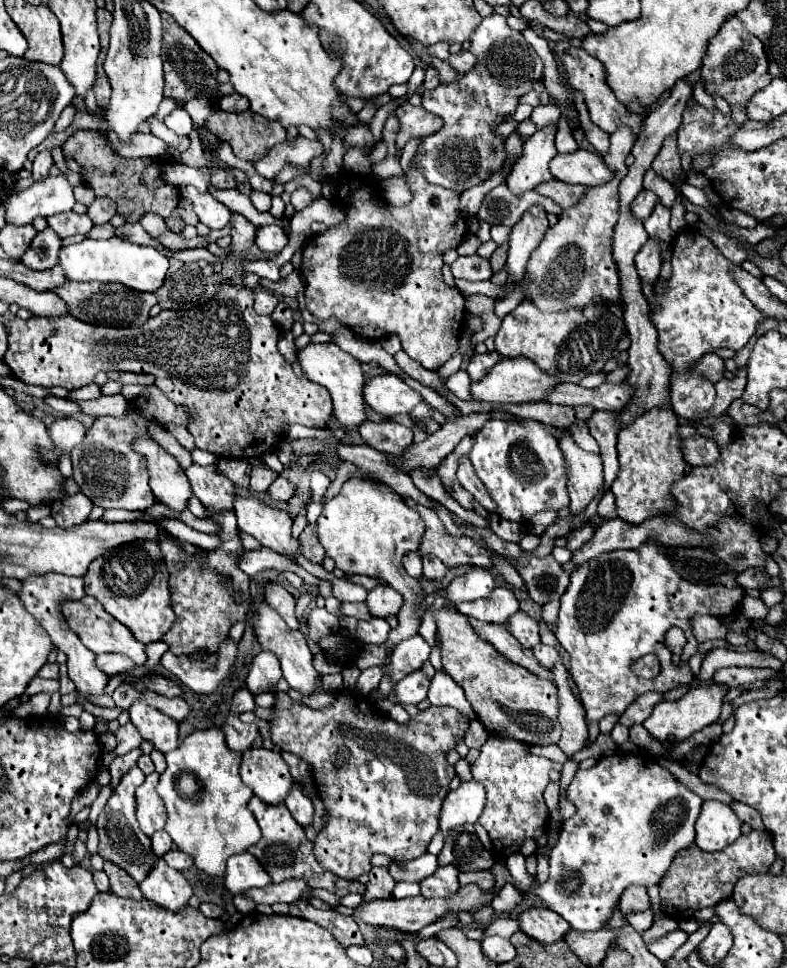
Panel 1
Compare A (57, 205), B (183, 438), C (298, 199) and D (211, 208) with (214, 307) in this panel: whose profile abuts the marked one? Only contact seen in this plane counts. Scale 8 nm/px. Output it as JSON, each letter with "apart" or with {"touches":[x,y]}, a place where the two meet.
{"A":"apart","B":{"touches":[191,434]},"C":"apart","D":"apart"}

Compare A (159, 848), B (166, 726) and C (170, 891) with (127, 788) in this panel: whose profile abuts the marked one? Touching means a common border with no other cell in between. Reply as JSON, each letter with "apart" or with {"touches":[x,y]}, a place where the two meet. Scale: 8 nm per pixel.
{"A":{"touches":[151,849]},"B":"apart","C":{"touches":[149,871]}}

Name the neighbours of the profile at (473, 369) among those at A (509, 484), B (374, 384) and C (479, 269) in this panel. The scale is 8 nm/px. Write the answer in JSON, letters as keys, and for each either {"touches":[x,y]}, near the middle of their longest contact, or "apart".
{"A":"apart","B":"apart","C":"apart"}

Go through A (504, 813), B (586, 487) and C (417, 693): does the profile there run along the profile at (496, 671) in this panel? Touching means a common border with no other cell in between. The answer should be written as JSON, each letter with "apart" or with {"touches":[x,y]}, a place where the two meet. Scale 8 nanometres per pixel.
{"A":{"touches":[511,738]},"B":"apart","C":"apart"}

